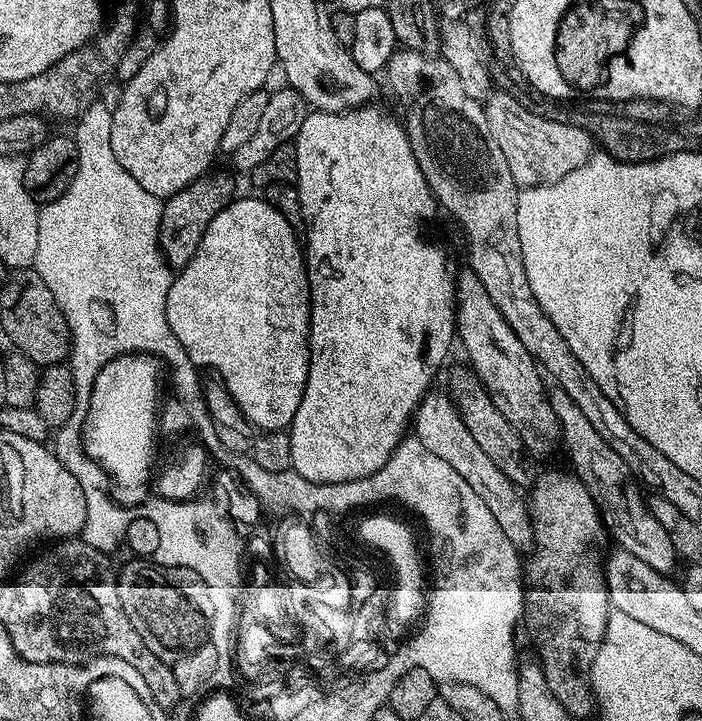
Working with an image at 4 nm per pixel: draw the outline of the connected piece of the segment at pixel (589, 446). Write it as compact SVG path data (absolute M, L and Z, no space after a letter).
M559 390L553 392L550 403L560 424L563 447L568 447L568 458L573 464L571 467L575 475L590 490L607 533L616 539L615 543L619 547L634 554L634 558L642 558L646 566L665 574L671 573L671 568L678 564L674 542L670 542L670 534L666 534L658 518L652 516L640 481L633 476L626 462L622 462L622 457L606 442L606 438L602 438L602 434L594 430L586 414L582 414L582 410L574 406L568 395Z

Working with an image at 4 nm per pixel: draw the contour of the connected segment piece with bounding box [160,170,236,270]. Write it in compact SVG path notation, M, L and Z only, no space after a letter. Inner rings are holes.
M209 171L195 180L189 188L178 190L167 197L162 204L160 219L160 252L168 267L173 270L185 268L194 258L194 250L198 250L198 242L202 242L202 234L206 234L206 226L228 203L234 199L232 192L236 184L224 172Z

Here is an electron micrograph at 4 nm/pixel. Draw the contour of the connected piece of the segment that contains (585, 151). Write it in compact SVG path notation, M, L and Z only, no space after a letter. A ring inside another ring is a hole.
M493 91L483 105L490 134L494 134L494 142L502 146L510 174L514 174L514 182L521 189L558 182L558 178L576 172L578 166L587 163L594 155L594 141L586 130L573 124L547 120L526 110L512 92Z

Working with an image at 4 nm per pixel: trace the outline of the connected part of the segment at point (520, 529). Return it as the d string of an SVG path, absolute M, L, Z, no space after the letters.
M444 390L436 391L428 391L416 407L414 432L416 428L415 439L421 449L429 457L450 462L450 466L458 470L462 478L466 478L466 486L470 486L476 499L482 501L486 510L490 510L492 523L499 526L501 537L507 540L511 547L517 550L531 549L534 543L532 514L525 497L523 500L522 497L516 496L517 485L512 484L510 478L506 478L506 474L502 474L502 470L498 470L494 461L478 447L478 442L470 435L470 430L466 430L466 422L462 422L451 395Z

